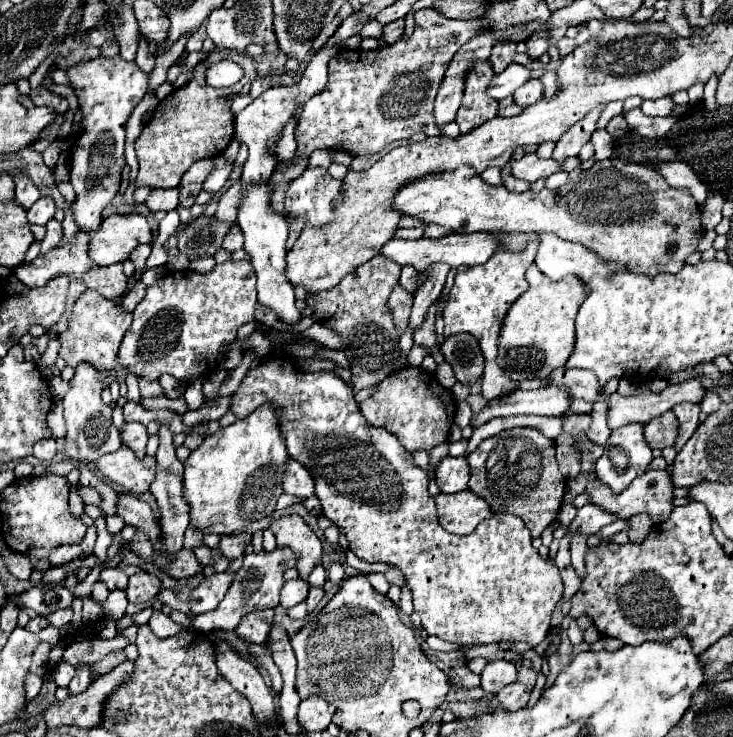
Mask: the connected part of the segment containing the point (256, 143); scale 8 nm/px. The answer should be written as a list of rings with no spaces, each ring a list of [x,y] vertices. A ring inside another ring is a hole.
[[[359,12],[349,16],[349,20],[345,20],[341,24],[341,28],[333,34],[333,40],[329,40],[329,44],[325,44],[325,50],[319,50],[313,56],[313,60],[309,62],[309,66],[303,72],[303,78],[299,82],[295,82],[291,86],[269,88],[259,98],[255,98],[245,110],[235,114],[235,138],[241,140],[243,144],[247,144],[247,148],[249,148],[249,160],[245,162],[243,176],[241,176],[241,180],[245,184],[245,192],[243,192],[237,224],[239,224],[239,228],[243,230],[243,236],[245,236],[245,252],[251,256],[251,264],[257,272],[259,302],[263,306],[275,310],[279,314],[279,318],[287,324],[297,324],[301,320],[301,312],[295,306],[293,284],[289,284],[289,280],[285,278],[285,268],[287,268],[287,262],[285,262],[285,256],[287,256],[287,246],[285,246],[285,242],[287,242],[287,220],[281,214],[269,212],[269,206],[271,206],[269,178],[271,178],[271,174],[277,166],[277,160],[269,152],[271,152],[273,140],[277,138],[277,132],[281,132],[285,120],[289,120],[293,116],[293,112],[297,112],[301,108],[301,104],[305,104],[311,96],[315,96],[319,92],[319,88],[325,86],[329,56],[335,56],[339,52],[337,42],[345,40],[349,36],[355,36],[363,24],[365,24],[365,20],[359,18]]]

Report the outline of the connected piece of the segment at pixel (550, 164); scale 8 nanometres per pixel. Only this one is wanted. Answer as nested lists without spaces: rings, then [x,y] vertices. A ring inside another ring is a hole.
[[[525,154],[521,160],[509,160],[509,168],[511,174],[515,178],[527,180],[527,182],[535,182],[539,178],[547,178],[553,172],[565,171],[570,172],[577,167],[579,163],[578,157],[567,159],[563,166],[559,166],[555,160],[541,160],[537,154]]]

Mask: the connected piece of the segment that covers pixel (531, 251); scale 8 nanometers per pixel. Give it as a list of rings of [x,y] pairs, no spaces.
[[[529,244],[523,252],[495,252],[495,256],[483,264],[483,266],[473,266],[457,272],[455,284],[449,294],[449,302],[443,310],[443,320],[445,320],[445,330],[443,336],[449,338],[453,334],[469,332],[471,336],[477,338],[483,356],[485,356],[485,374],[483,374],[483,396],[487,402],[499,400],[513,390],[517,390],[517,382],[513,382],[509,376],[503,374],[501,368],[497,368],[497,348],[499,348],[499,332],[503,326],[503,318],[511,304],[529,288],[525,280],[525,270],[533,264],[537,252],[537,244]]]

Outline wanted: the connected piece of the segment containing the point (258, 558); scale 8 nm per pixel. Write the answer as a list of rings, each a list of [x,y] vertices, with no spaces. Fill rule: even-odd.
[[[275,548],[273,552],[253,552],[247,554],[243,558],[243,566],[241,570],[235,574],[231,588],[227,590],[225,598],[221,600],[221,604],[213,610],[213,612],[205,612],[193,618],[193,630],[209,634],[211,630],[219,628],[219,630],[227,630],[233,632],[235,626],[239,624],[239,620],[243,616],[247,616],[249,612],[255,610],[265,610],[265,608],[275,608],[279,604],[279,592],[285,584],[283,572],[289,568],[295,568],[297,564],[297,554],[291,548]]]

